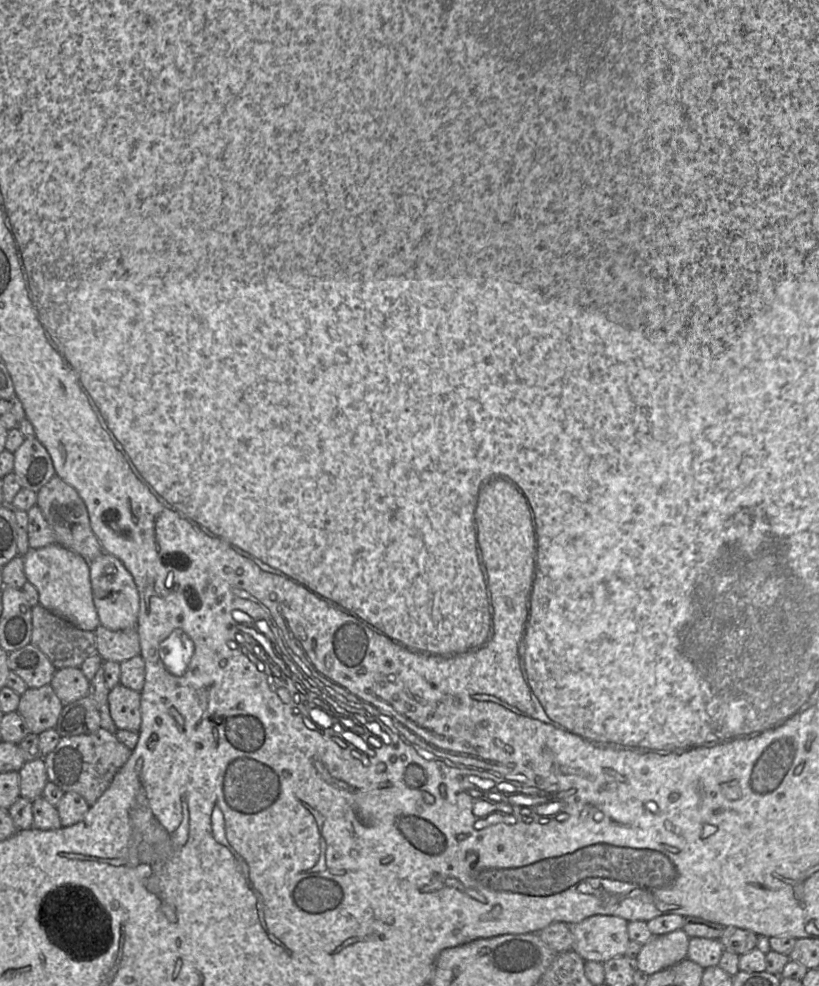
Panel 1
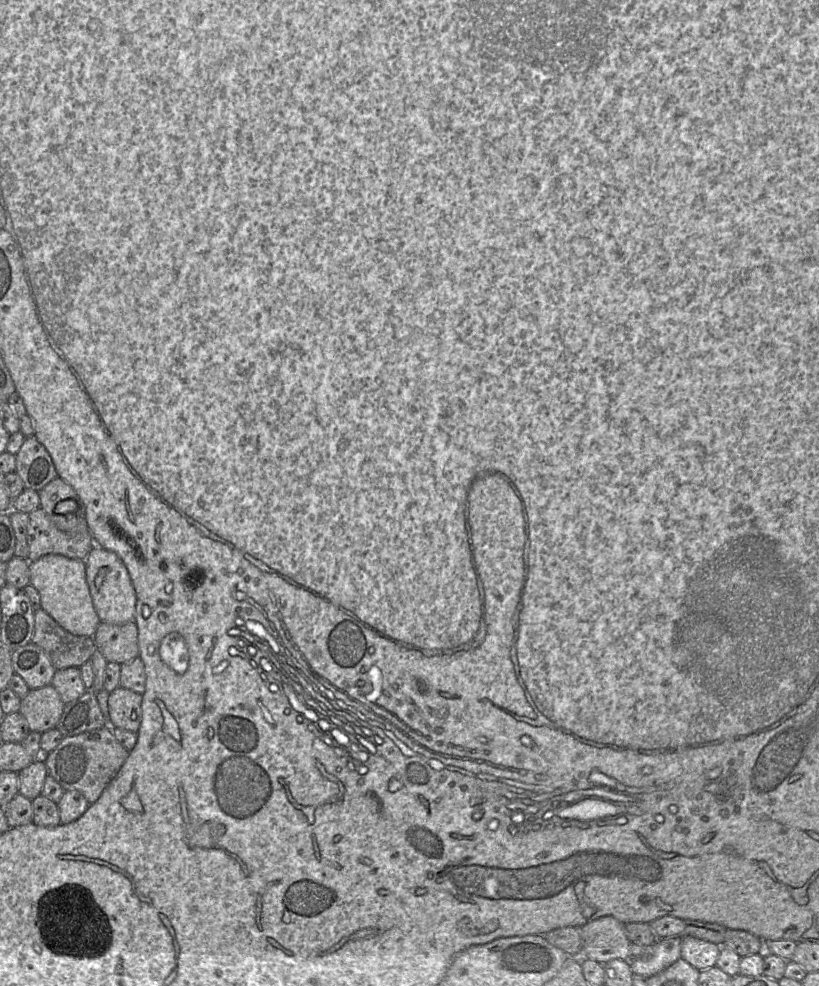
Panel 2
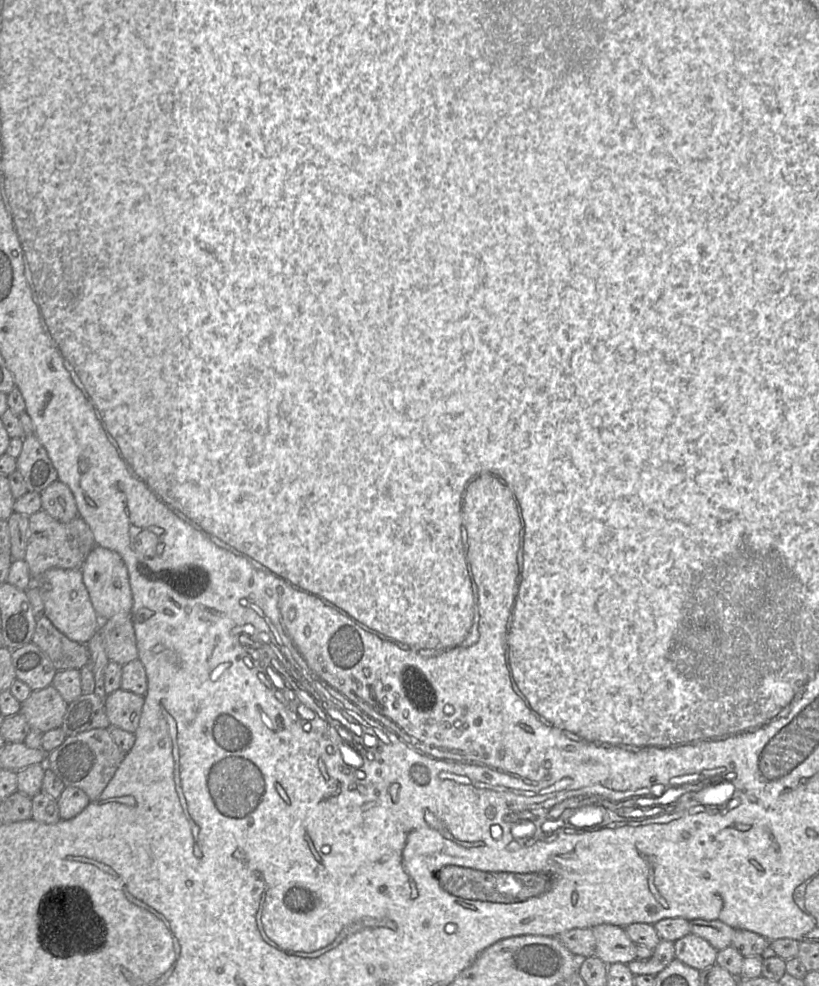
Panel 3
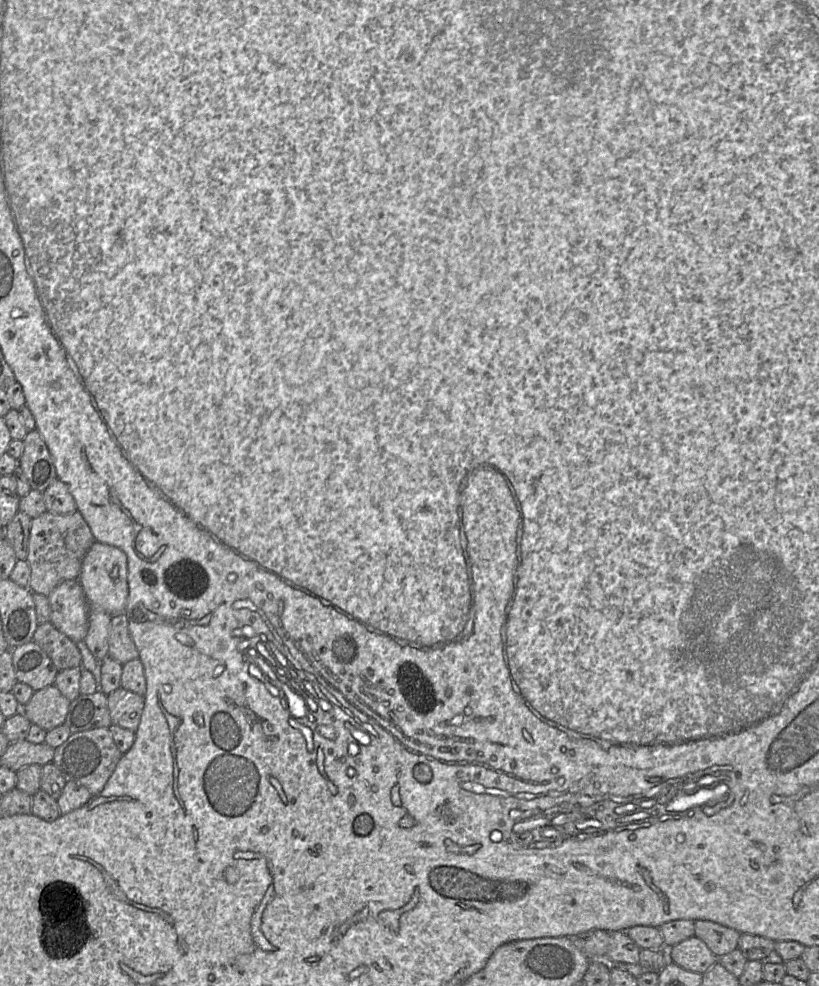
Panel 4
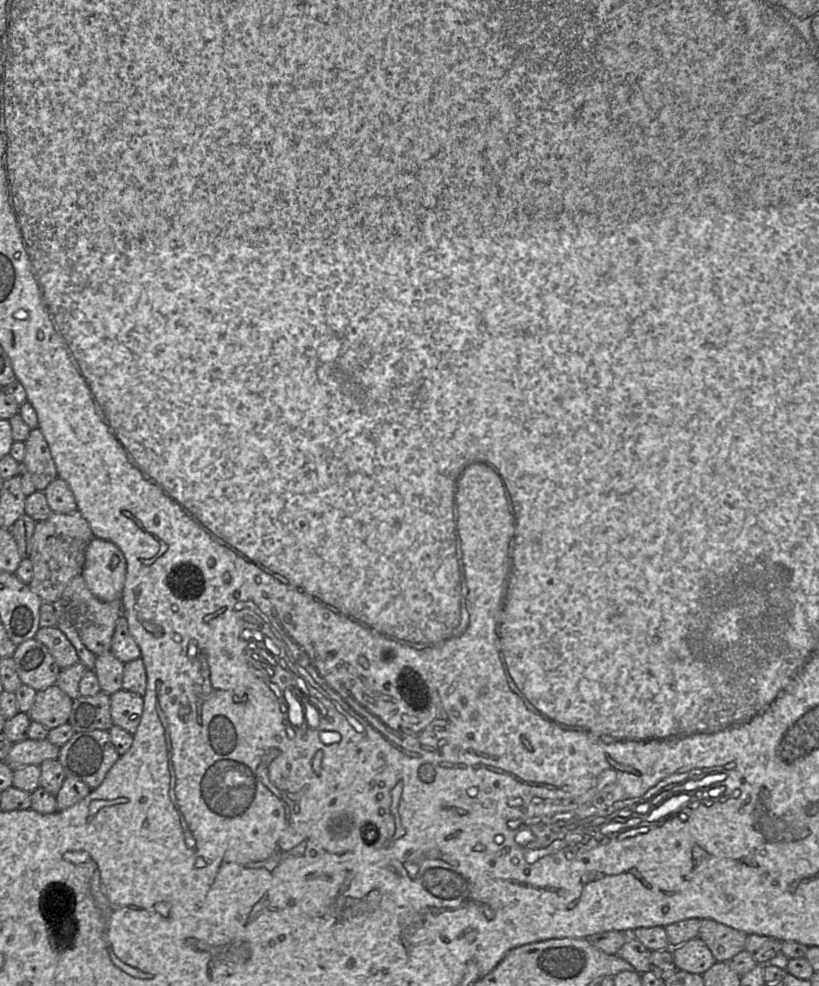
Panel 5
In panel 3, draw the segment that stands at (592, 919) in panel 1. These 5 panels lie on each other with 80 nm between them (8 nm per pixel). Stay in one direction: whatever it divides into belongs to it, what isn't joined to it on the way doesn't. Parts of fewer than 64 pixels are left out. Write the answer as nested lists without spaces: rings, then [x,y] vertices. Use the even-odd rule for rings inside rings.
[[[599,924],[591,929],[596,939],[595,956],[603,962],[627,964],[636,959],[636,944],[628,937],[624,927]]]

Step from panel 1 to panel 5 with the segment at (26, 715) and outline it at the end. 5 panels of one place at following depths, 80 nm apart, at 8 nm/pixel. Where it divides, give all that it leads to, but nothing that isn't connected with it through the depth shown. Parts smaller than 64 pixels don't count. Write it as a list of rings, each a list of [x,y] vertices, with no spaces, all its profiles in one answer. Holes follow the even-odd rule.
[[[52,685],[36,692],[28,715],[50,730],[68,723],[72,706],[73,700],[57,685]]]

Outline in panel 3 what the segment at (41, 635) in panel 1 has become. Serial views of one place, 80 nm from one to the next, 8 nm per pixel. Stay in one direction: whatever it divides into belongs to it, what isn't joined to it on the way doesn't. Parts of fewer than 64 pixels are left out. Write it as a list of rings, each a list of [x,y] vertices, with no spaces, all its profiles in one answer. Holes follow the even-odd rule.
[[[46,616],[37,618],[31,642],[48,656],[57,671],[80,670],[90,661],[87,646],[68,639]]]

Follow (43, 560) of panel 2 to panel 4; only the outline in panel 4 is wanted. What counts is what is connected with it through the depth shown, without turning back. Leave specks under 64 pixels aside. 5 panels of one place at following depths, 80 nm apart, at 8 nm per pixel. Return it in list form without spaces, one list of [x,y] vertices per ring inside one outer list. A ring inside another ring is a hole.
[[[78,580],[59,584],[48,596],[50,623],[74,643],[84,641],[89,603]]]

